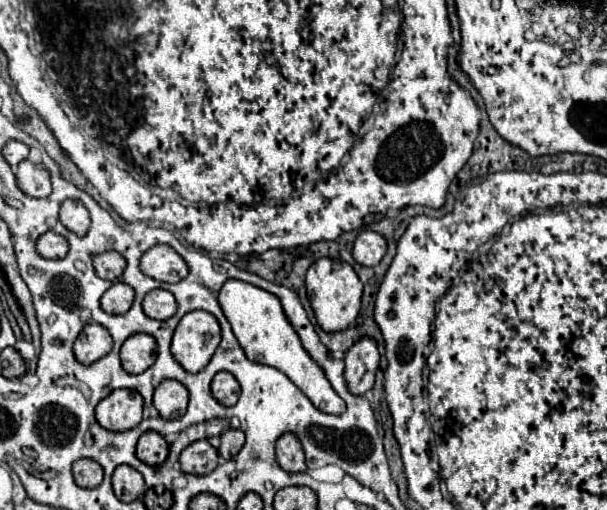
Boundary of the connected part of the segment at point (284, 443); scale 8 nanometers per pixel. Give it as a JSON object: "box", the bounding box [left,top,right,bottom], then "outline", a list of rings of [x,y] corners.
{"box":[275,433,307,471],"outline":[[[285,433],[283,437],[279,437],[275,451],[277,451],[277,461],[283,469],[287,469],[287,471],[305,471],[307,469],[303,445],[301,445],[299,437],[295,437],[295,433]]]}

